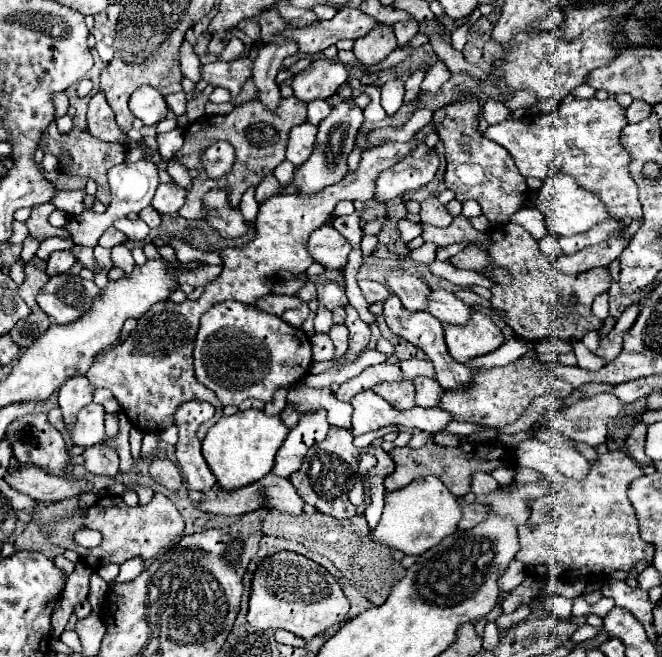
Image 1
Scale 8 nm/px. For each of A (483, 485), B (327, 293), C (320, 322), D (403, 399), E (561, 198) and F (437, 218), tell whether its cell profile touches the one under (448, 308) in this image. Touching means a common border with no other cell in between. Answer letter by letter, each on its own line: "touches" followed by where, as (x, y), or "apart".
A: apart
B: apart
C: apart
D: apart
E: apart
F: apart

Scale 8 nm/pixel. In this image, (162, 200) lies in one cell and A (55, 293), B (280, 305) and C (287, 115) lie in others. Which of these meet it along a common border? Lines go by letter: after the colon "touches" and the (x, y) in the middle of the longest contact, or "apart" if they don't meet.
A: apart
B: apart
C: touches (183, 202)

